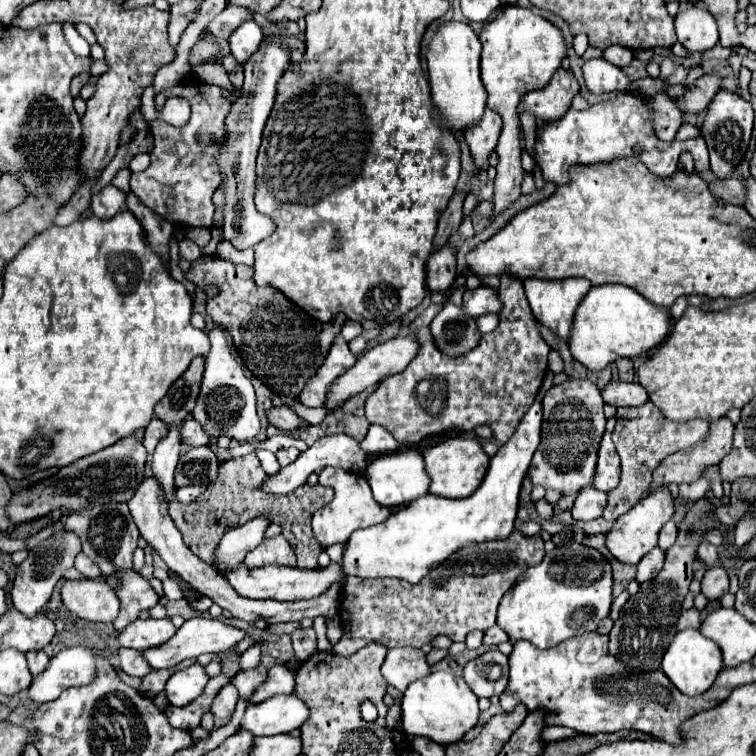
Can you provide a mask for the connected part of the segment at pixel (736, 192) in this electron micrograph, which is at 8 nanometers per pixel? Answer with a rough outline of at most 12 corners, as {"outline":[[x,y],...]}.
{"outline":[[736,177],[708,183],[712,193],[744,207],[744,183]]}

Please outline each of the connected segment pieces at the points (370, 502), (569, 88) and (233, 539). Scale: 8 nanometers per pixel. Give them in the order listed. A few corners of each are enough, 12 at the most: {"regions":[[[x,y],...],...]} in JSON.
{"regions":[[[322,469],[334,499],[312,517],[322,547],[344,545],[356,529],[382,523],[366,477]],[[558,69],[544,89],[530,91],[517,112],[556,121],[570,109],[578,81]],[[266,517],[228,529],[212,565],[240,565],[264,539]]]}

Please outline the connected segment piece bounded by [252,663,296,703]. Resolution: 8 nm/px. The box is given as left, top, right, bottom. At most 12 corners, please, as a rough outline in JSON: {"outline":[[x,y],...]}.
{"outline":[[274,665],[254,691],[252,703],[272,695],[294,693],[294,671]]}

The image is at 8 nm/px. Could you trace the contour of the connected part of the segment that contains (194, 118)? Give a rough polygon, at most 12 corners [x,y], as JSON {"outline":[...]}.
{"outline":[[180,83],[180,129],[160,119],[150,165],[130,189],[172,223],[210,227],[222,183],[216,153],[230,99]]}

